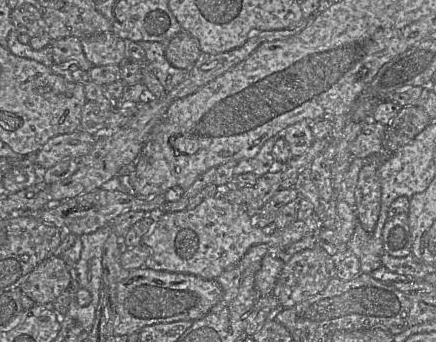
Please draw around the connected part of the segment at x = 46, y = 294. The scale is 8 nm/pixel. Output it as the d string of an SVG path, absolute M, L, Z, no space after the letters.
M61 257L43 260L21 284L20 290L39 305L53 304L70 284L70 273Z

